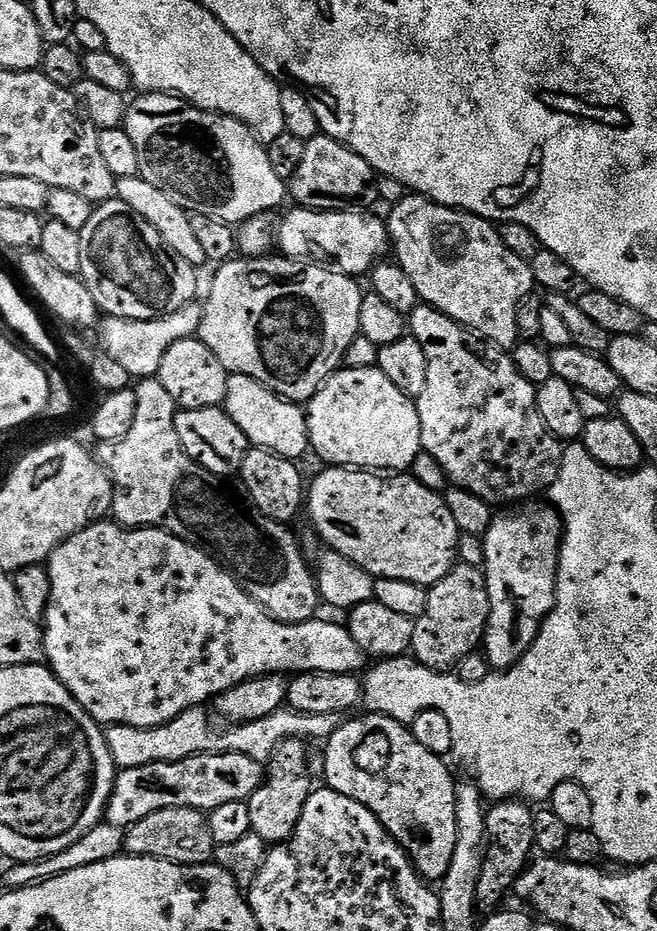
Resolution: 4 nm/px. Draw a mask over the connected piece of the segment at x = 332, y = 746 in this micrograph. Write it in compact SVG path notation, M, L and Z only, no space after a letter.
M363 715L345 719L323 745L323 783L338 794L346 794L346 798L354 798L354 802L362 802L366 810L373 812L378 822L382 822L382 826L403 846L416 871L425 880L443 881L455 854L457 781L452 781L452 772L441 757L430 754L426 746L419 744L409 725L399 724L389 716Z

